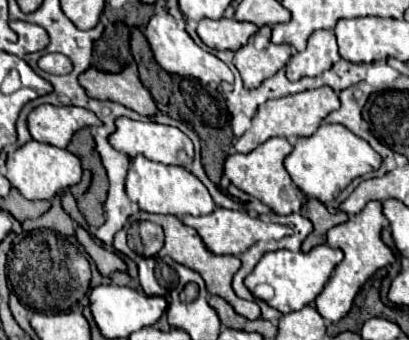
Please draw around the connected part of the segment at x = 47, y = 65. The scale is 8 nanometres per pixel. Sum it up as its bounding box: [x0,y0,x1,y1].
[39,53,73,75]

